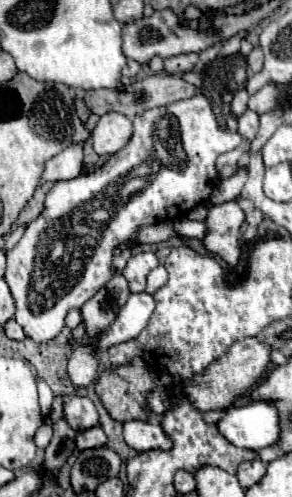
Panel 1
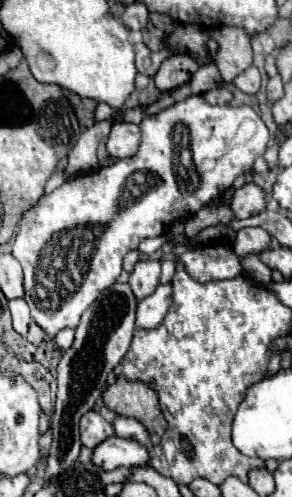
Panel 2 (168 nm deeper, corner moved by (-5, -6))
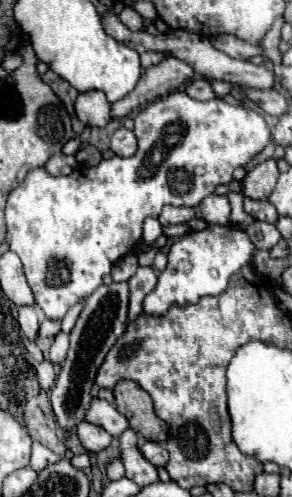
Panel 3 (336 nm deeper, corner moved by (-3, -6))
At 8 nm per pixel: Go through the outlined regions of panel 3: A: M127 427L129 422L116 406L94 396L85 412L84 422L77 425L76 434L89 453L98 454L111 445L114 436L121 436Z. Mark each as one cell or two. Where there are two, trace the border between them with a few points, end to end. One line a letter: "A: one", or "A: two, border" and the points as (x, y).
A: two, border (84, 421), (89, 421), (102, 427), (113, 437)

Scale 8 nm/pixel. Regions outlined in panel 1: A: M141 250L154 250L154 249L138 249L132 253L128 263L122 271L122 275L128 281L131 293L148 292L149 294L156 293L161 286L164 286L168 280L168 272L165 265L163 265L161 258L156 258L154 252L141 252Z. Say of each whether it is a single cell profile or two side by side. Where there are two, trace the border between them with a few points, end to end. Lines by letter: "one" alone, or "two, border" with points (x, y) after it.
A: two, border (161, 261), (146, 276), (145, 291)

